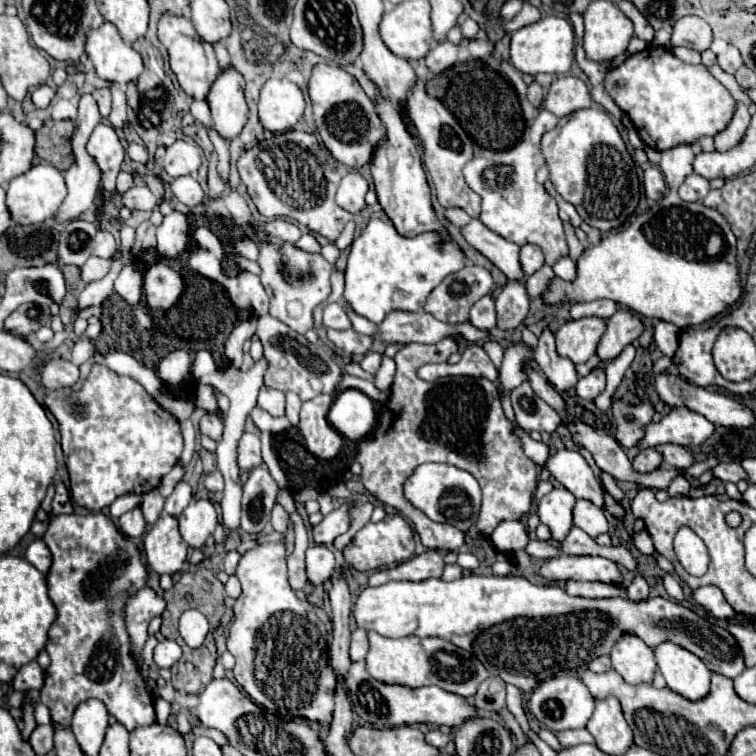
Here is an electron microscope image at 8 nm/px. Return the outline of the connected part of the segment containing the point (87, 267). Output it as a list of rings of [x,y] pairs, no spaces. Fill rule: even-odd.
[[[91,256],[91,258],[81,266],[81,278],[83,278],[85,282],[101,280],[103,276],[109,274],[109,268],[111,268],[111,260],[103,260],[103,258]]]

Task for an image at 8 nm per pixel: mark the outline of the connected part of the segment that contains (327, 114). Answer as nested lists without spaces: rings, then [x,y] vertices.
[[[317,64],[309,80],[309,98],[313,104],[317,132],[329,154],[349,168],[361,168],[369,164],[387,130],[375,112],[375,104],[363,92],[359,82],[339,66]]]

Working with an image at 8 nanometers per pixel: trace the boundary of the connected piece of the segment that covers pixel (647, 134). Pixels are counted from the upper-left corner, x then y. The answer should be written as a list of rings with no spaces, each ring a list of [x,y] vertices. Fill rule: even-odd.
[[[659,48],[657,54],[645,50],[629,56],[625,64],[609,70],[605,90],[629,114],[645,146],[659,152],[719,134],[731,122],[737,106],[731,92],[703,64],[685,64],[665,48]]]

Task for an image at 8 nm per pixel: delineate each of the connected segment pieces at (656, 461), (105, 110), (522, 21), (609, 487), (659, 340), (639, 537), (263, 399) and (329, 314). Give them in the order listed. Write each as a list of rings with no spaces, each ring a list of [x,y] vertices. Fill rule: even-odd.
[[[645,448],[635,456],[633,468],[637,472],[651,472],[651,470],[657,470],[661,462],[663,462],[663,456],[657,452],[657,448]]]
[[[99,88],[99,90],[95,90],[95,92],[93,92],[93,98],[95,98],[97,104],[99,104],[101,116],[107,118],[109,112],[111,112],[111,92],[109,92],[109,88]]]
[[[525,4],[525,6],[523,6],[523,10],[521,10],[521,12],[511,20],[511,22],[505,22],[505,24],[503,24],[503,28],[505,28],[505,30],[509,30],[509,32],[515,32],[515,30],[519,30],[519,28],[527,26],[527,24],[537,22],[539,18],[541,18],[541,12],[539,12],[535,6]]]
[[[607,472],[601,474],[601,482],[603,482],[603,488],[615,498],[615,500],[623,500],[623,492],[619,490],[619,486],[615,486],[615,478]]]
[[[663,320],[655,322],[655,344],[665,356],[673,358],[677,346],[679,346],[679,328],[675,324],[669,324]]]
[[[631,528],[631,536],[633,536],[635,548],[637,548],[641,554],[655,554],[655,548],[653,542],[651,542],[651,536],[647,534],[647,530],[635,532],[635,530]]]
[[[261,388],[259,390],[259,408],[263,408],[265,412],[269,412],[271,416],[283,416],[285,414],[285,394],[279,390],[269,390],[269,388]]]
[[[329,304],[323,310],[323,324],[327,328],[335,328],[335,330],[349,330],[351,328],[351,320],[341,304]]]

